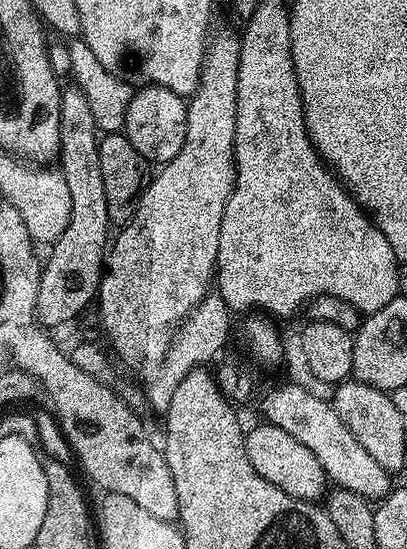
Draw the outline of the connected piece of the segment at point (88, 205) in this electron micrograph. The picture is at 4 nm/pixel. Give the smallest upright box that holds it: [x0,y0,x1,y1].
[34,87,110,325]

